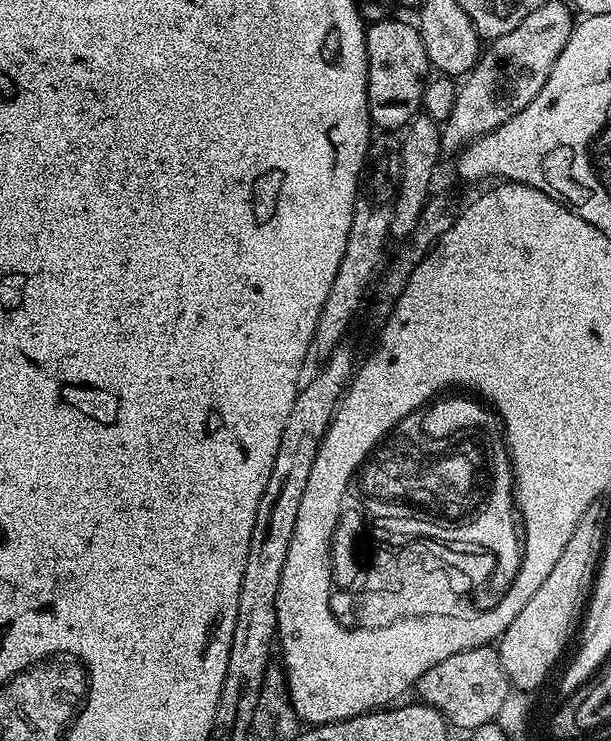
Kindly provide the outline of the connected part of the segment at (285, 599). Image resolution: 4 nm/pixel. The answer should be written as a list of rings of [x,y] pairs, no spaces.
[[[306,486],[302,502],[298,505],[298,518],[294,518],[294,538],[290,538],[290,550],[286,550],[286,566],[282,566],[282,582],[278,586],[278,622],[276,634],[278,648],[284,651],[282,667],[288,677],[288,693],[296,716],[305,725],[333,724],[349,720],[364,712],[375,712],[399,701],[404,691],[411,689],[430,666],[438,666],[442,658],[458,654],[462,650],[482,648],[499,641],[500,635],[510,626],[508,618],[496,618],[494,610],[484,610],[480,616],[421,616],[393,620],[377,630],[369,627],[352,629],[340,623],[332,612],[334,577],[332,561],[328,559],[328,536],[332,536],[332,524],[336,522],[336,508],[340,500],[328,492],[320,494],[318,486]]]

